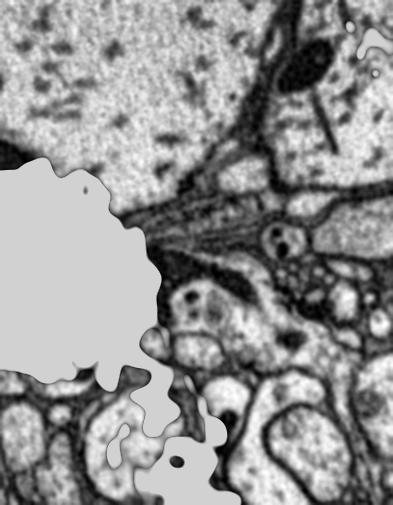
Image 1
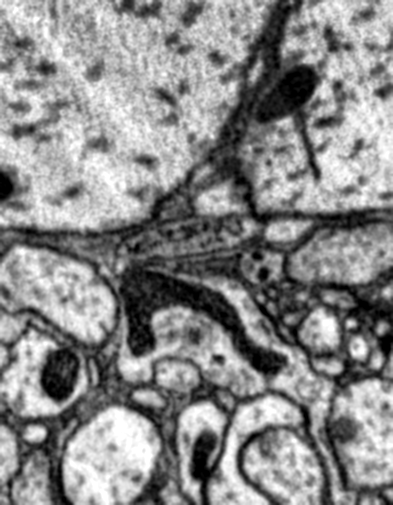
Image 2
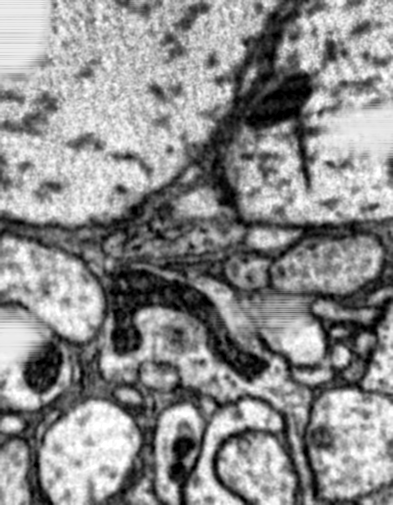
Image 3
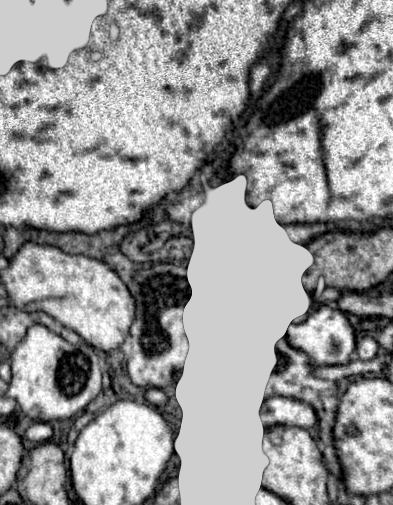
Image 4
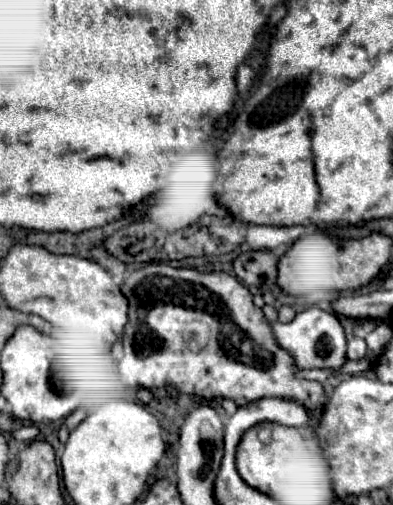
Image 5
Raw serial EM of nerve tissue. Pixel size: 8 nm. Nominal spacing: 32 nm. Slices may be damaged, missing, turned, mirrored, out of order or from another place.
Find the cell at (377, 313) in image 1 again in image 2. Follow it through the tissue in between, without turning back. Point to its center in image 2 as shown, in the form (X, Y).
(358, 348)

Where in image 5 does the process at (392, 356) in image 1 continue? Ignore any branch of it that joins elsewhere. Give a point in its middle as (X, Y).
(372, 434)

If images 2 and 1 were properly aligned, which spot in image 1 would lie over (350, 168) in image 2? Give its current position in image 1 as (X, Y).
(367, 143)

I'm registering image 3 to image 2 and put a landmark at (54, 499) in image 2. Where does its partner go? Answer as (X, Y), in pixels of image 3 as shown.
(29, 492)

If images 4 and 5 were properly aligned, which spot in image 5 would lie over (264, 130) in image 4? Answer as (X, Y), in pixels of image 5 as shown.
(253, 130)

